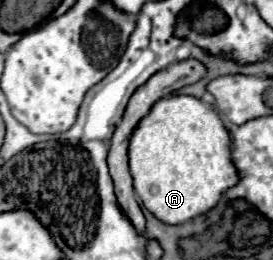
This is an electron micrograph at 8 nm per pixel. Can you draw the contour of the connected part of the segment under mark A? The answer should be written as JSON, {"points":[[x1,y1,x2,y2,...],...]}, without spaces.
{"points":[[193,96,157,100,129,140,135,194,165,224,181,224,211,210,221,194,237,182,229,140,223,120,203,100]]}

